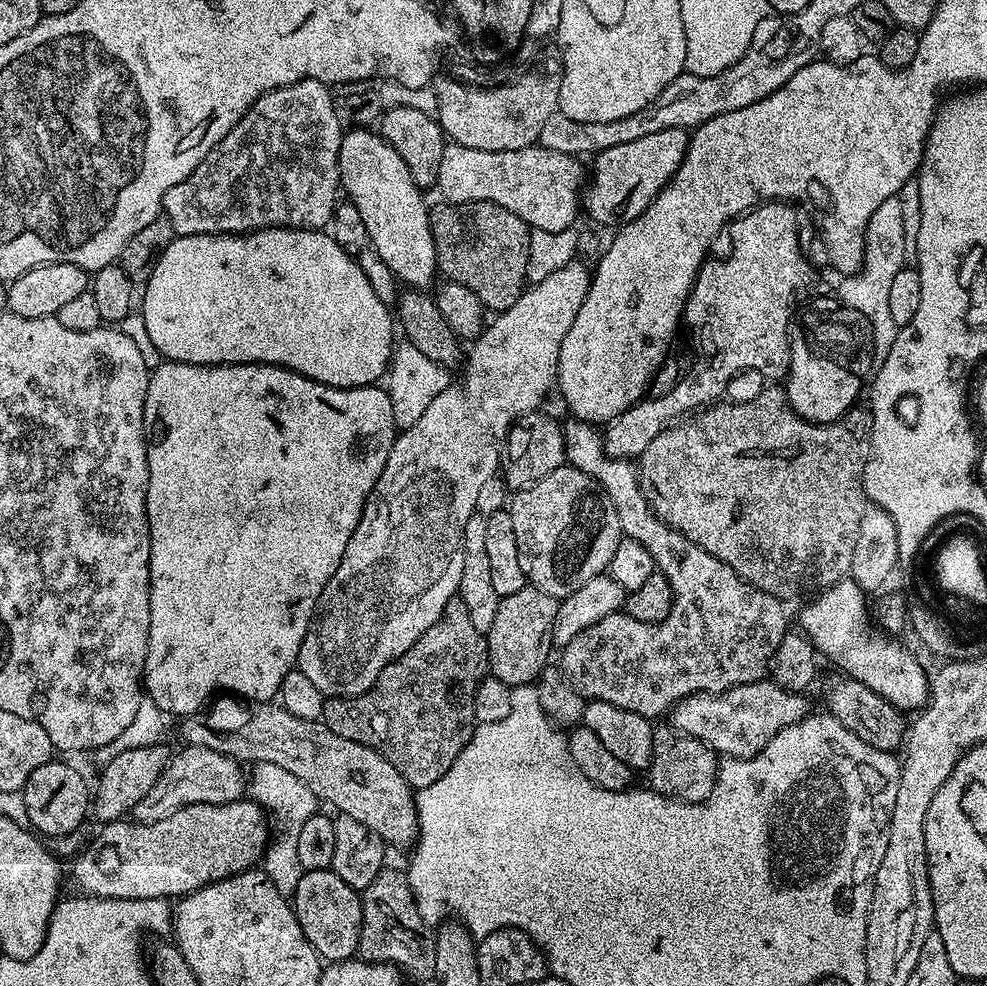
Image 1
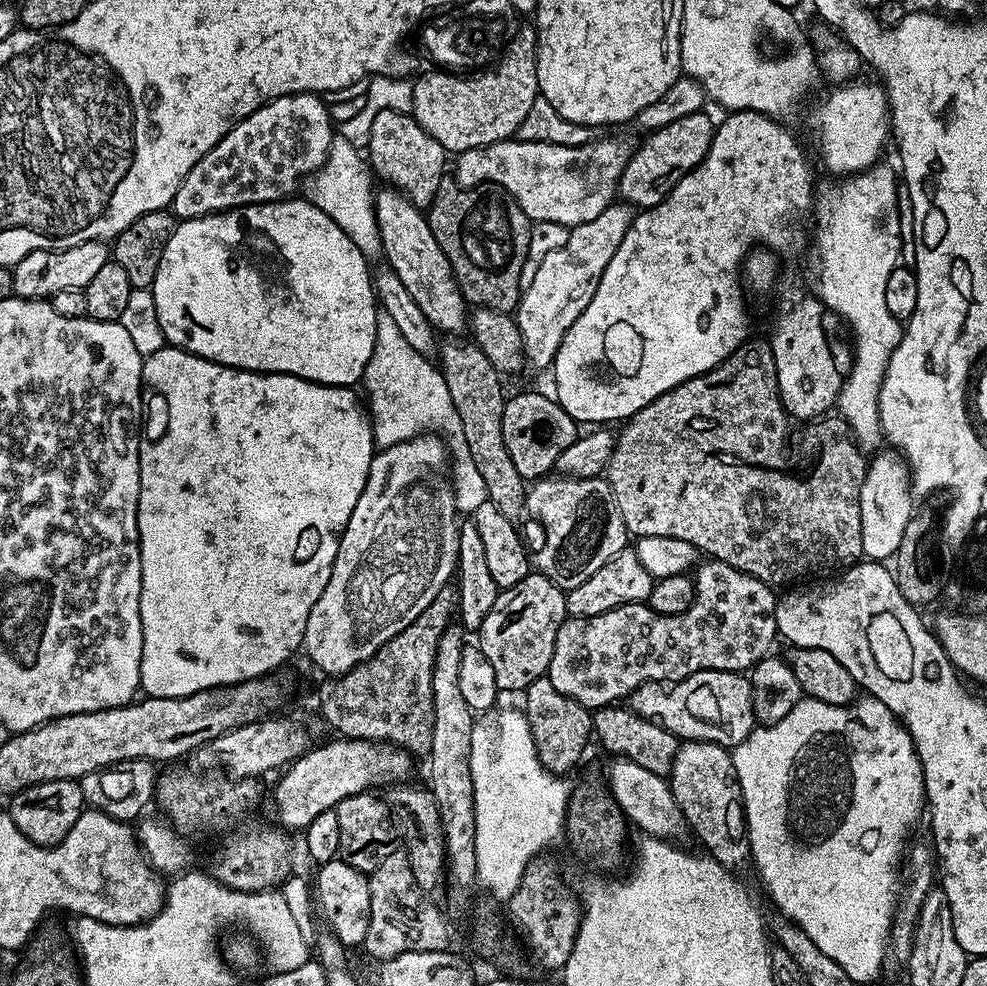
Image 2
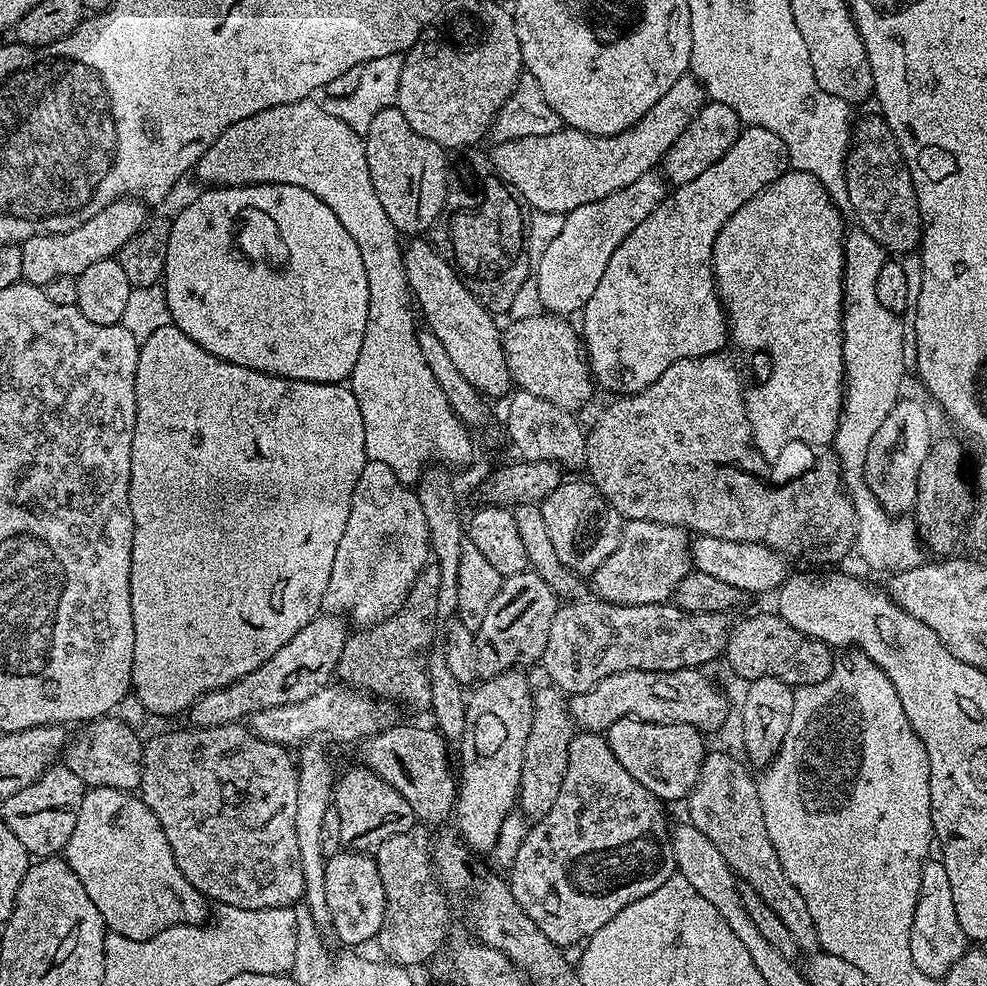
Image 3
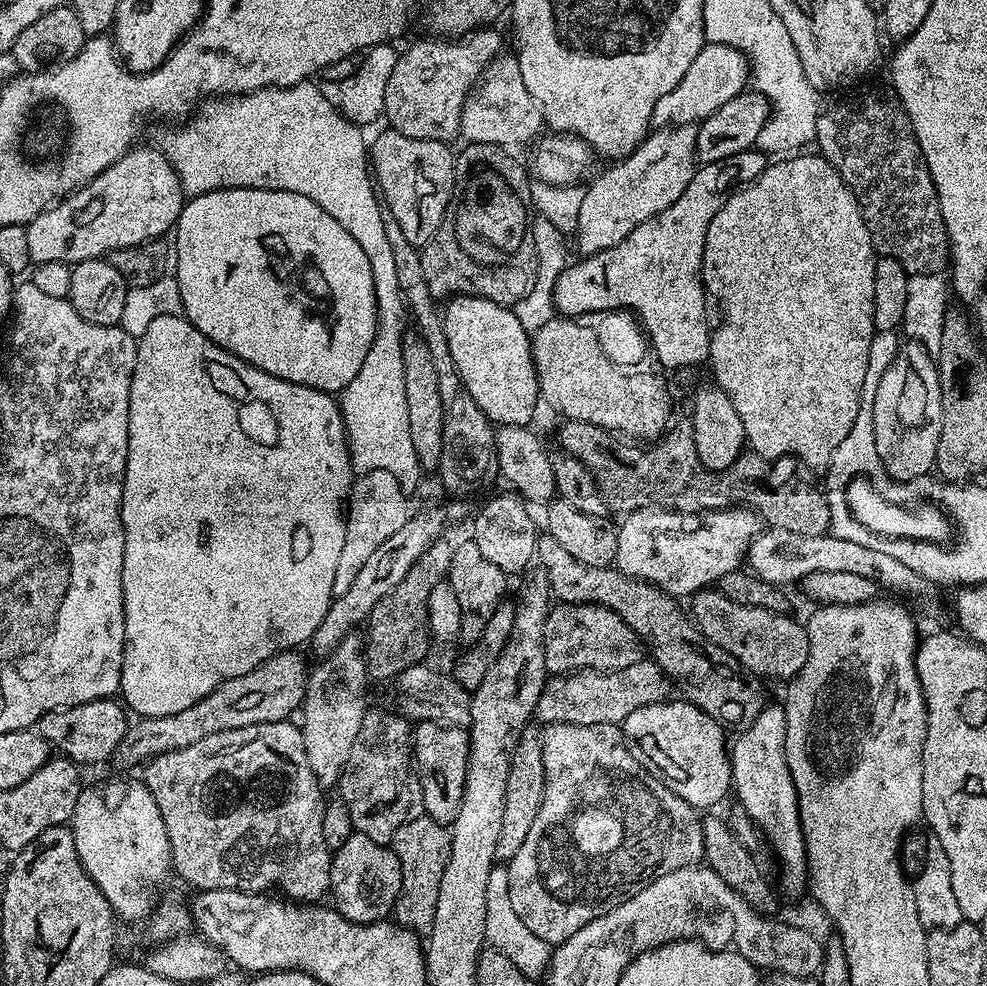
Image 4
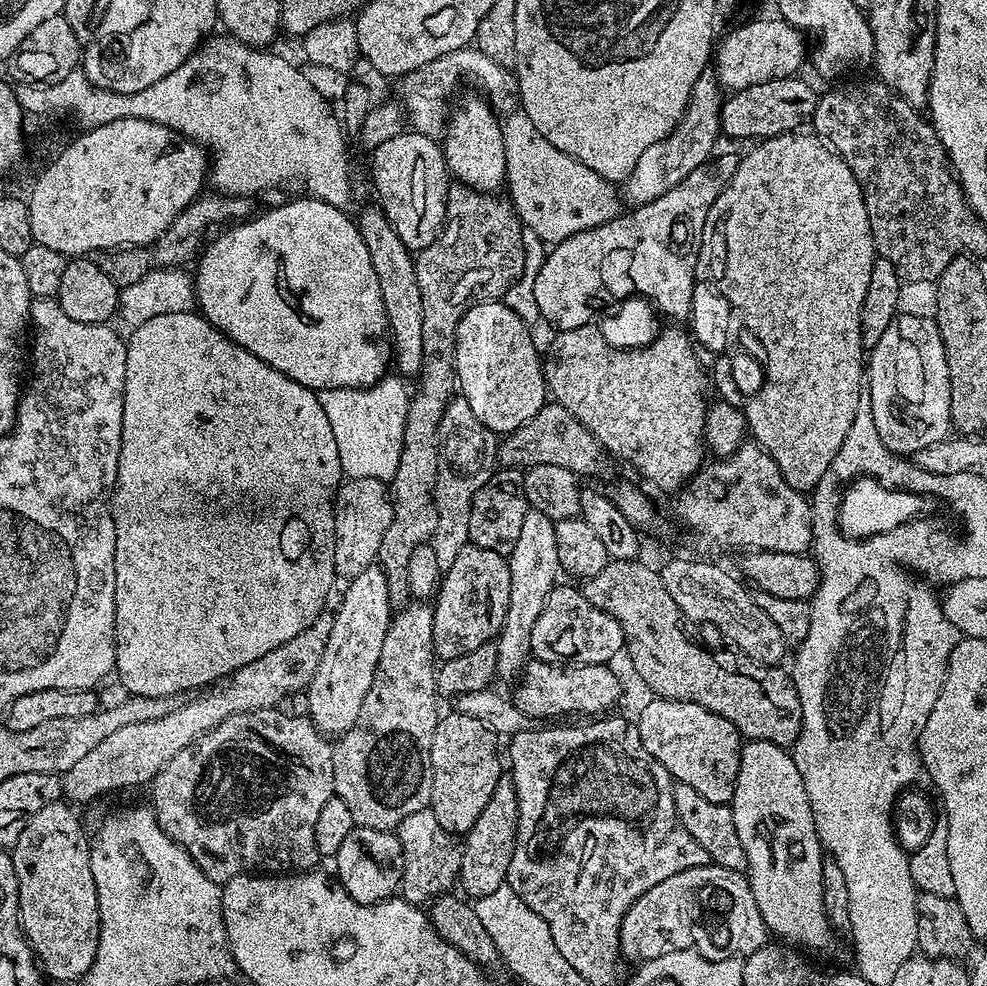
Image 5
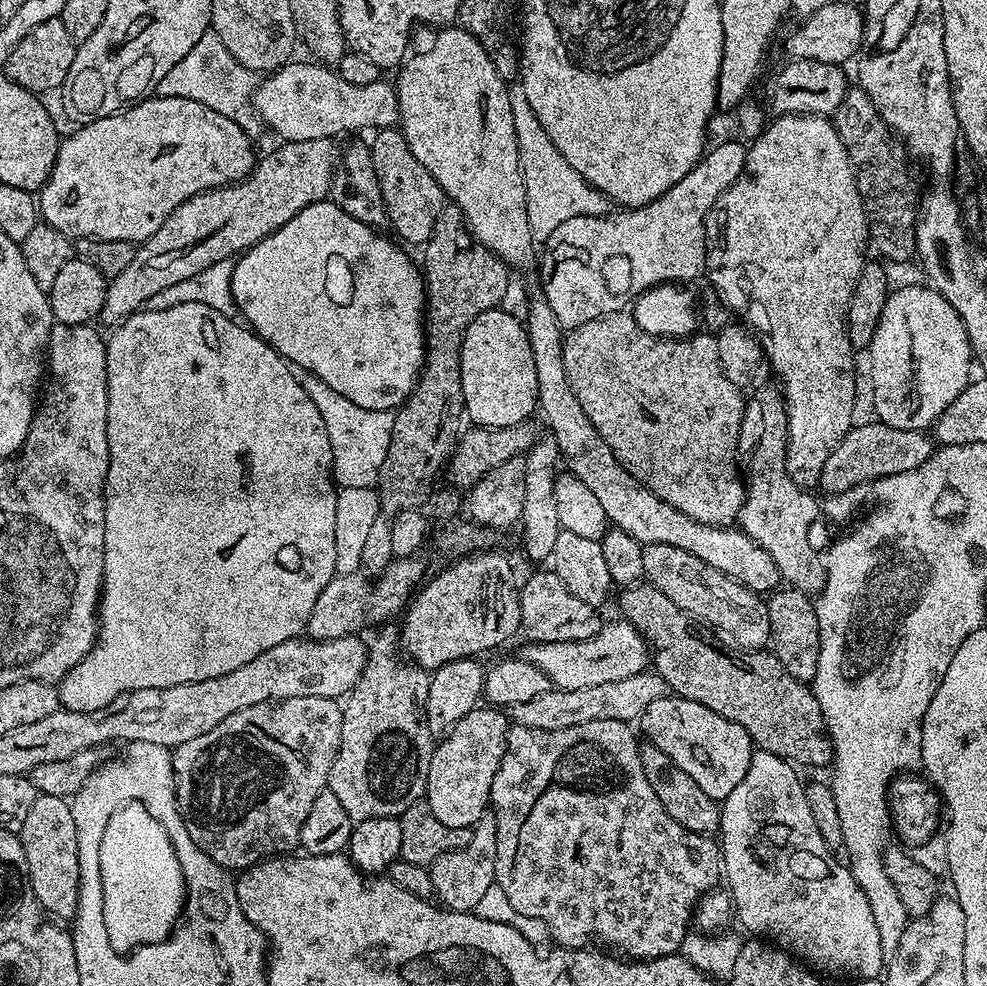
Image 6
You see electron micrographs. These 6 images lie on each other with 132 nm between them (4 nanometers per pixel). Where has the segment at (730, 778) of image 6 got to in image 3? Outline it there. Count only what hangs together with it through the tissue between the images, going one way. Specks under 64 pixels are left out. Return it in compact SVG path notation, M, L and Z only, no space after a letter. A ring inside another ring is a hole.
M627 716L608 728L606 739L610 750L614 750L614 758L626 766L626 774L657 800L683 801L694 790L706 755L706 736L699 728L689 724L655 724Z

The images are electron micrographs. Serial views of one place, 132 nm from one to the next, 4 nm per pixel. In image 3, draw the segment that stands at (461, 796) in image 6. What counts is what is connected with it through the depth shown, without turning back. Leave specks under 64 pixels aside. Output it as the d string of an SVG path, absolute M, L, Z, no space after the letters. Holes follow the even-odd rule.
M396 724L380 729L375 736L369 736L363 741L364 748L363 763L372 771L378 773L380 777L390 786L394 786L406 802L410 802L413 817L425 825L436 824L439 820L444 820L453 815L456 807L456 793L458 791L458 780L454 775L454 764L448 761L449 741L445 740L435 727L419 728L416 724Z

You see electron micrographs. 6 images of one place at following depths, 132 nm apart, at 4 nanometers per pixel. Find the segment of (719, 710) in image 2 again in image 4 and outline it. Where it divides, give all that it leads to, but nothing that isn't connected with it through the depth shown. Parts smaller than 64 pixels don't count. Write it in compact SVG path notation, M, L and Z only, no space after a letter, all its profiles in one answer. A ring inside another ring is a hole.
M642 658L634 662L634 666L626 666L617 672L570 672L556 674L544 681L544 689L536 703L535 719L541 720L541 725L573 724L574 726L594 726L595 724L623 725L624 719L634 710L642 710L642 706L663 704L673 695L674 685L662 669L650 658Z

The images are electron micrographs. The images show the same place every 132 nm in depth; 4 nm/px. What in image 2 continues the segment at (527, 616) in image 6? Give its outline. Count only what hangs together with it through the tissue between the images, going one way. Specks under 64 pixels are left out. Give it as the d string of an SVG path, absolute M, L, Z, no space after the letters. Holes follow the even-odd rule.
M709 559L704 563L701 563L695 569L694 583L696 585L696 596L692 599L691 606L682 614L678 614L677 616L659 616L655 610L648 607L647 603L641 602L639 604L623 604L606 614L598 614L597 616L568 616L564 619L562 626L558 630L558 638L554 641L554 658L550 658L550 666L546 673L548 680L554 682L554 690L558 690L570 698L574 698L586 709L595 710L615 705L617 702L623 701L620 700L623 696L624 699L631 697L632 691L651 680L675 682L684 680L690 674L701 672L702 670L747 673L758 661L769 655L773 651L772 643L778 640L776 630L776 602L778 596L777 593L772 593L775 592L773 585L764 584L758 578L754 578L745 572L740 572L734 566L730 566L721 560Z

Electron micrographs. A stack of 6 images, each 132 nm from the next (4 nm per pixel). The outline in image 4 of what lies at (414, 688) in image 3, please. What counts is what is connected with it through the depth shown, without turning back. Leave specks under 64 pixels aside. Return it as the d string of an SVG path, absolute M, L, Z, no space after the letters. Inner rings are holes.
M444 538L435 540L426 552L418 558L416 564L410 566L410 572L402 578L402 582L398 582L398 586L394 586L394 590L390 594L386 594L386 598L382 598L382 602L378 602L378 606L374 606L374 610L369 614L366 621L368 634L366 633L366 639L363 641L364 658L368 666L369 677L389 676L389 678L395 678L412 664L419 664L425 659L424 655L428 652L428 644L430 645L428 630L430 590L434 590L434 586L447 577L452 561L453 545L447 544L446 541L447 539Z

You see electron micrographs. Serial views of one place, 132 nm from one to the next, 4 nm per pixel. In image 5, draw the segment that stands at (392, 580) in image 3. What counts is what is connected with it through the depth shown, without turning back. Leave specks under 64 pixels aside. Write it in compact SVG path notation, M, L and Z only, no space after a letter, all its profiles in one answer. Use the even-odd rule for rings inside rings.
M378 478L345 479L336 492L336 545L334 570L336 584L345 586L358 578L362 570L377 563L382 537L390 530L392 497L385 481Z

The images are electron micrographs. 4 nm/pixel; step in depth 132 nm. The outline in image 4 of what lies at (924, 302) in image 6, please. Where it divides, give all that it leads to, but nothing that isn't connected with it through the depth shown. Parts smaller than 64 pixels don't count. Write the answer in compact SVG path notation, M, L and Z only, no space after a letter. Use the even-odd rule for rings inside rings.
M908 342L896 353L882 374L873 404L874 438L878 457L894 480L906 481L929 475L936 462L936 447L942 434L940 369L927 348Z

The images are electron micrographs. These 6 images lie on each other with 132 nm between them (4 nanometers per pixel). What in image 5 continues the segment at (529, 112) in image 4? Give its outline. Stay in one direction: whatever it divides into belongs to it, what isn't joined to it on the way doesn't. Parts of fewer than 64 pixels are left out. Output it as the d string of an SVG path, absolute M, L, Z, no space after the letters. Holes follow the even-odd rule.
M475 46L462 50L454 50L426 66L413 72L407 72L399 77L399 103L402 105L411 127L424 136L439 137L446 127L446 117L449 115L448 95L456 88L460 76L465 76L472 84L477 84L493 109L500 114L509 114L517 111L520 102L520 87L516 81L516 73L512 68L498 66L498 62L486 58Z

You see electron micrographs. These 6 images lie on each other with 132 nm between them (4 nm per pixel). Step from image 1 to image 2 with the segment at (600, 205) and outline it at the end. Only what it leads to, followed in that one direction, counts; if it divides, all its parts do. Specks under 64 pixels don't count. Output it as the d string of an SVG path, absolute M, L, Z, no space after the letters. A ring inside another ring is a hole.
M701 110L686 114L686 118L678 118L666 126L649 131L645 135L648 137L635 145L630 162L626 162L626 170L622 170L618 189L619 195L633 209L658 206L672 193L674 186L678 186L678 182L682 182L692 168L698 167L702 158L706 158L714 131L714 120L706 113Z

